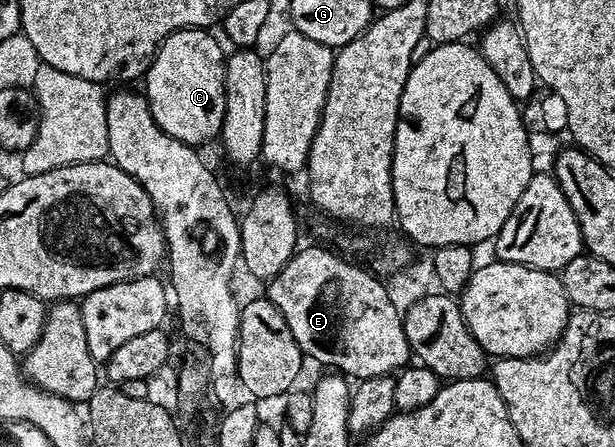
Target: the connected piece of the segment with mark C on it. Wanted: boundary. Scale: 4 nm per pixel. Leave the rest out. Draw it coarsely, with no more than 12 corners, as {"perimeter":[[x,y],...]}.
{"perimeter":[[177,30],[143,93],[163,132],[200,147],[225,111],[222,43]]}

